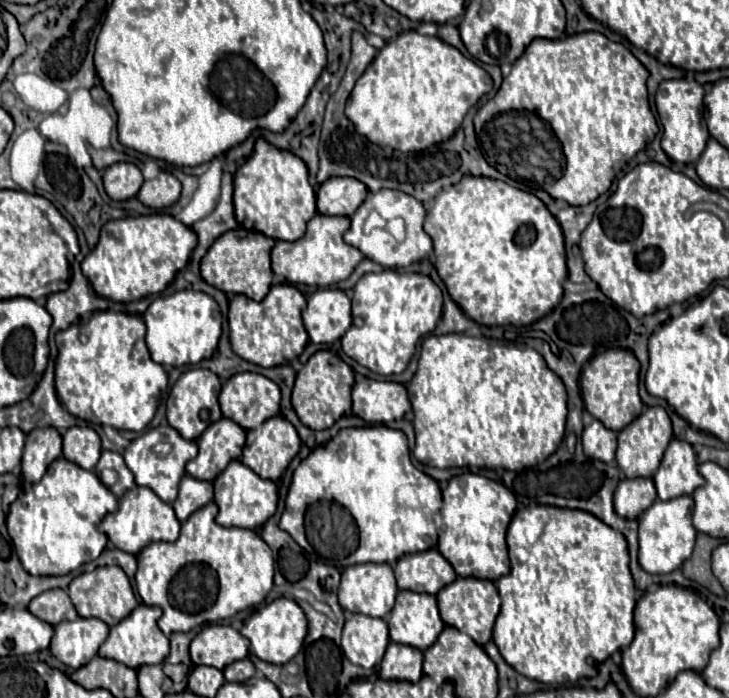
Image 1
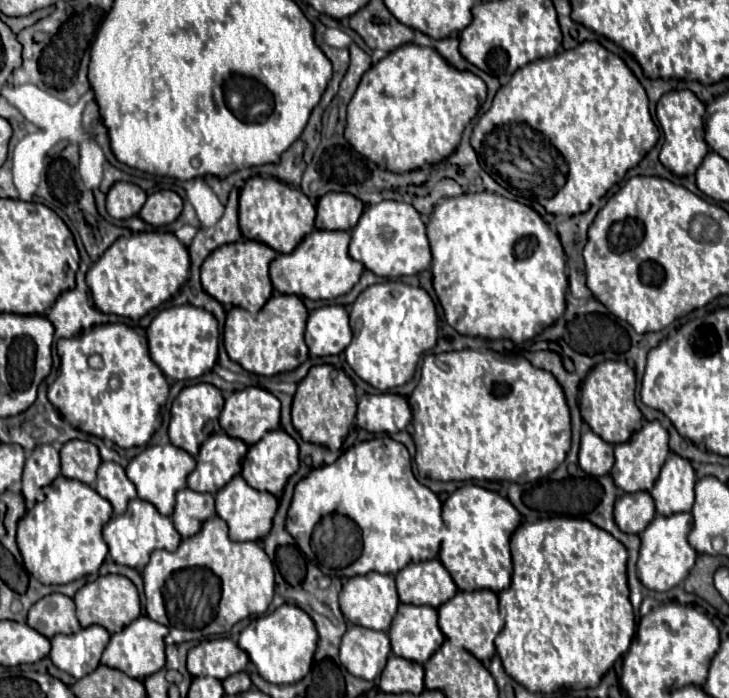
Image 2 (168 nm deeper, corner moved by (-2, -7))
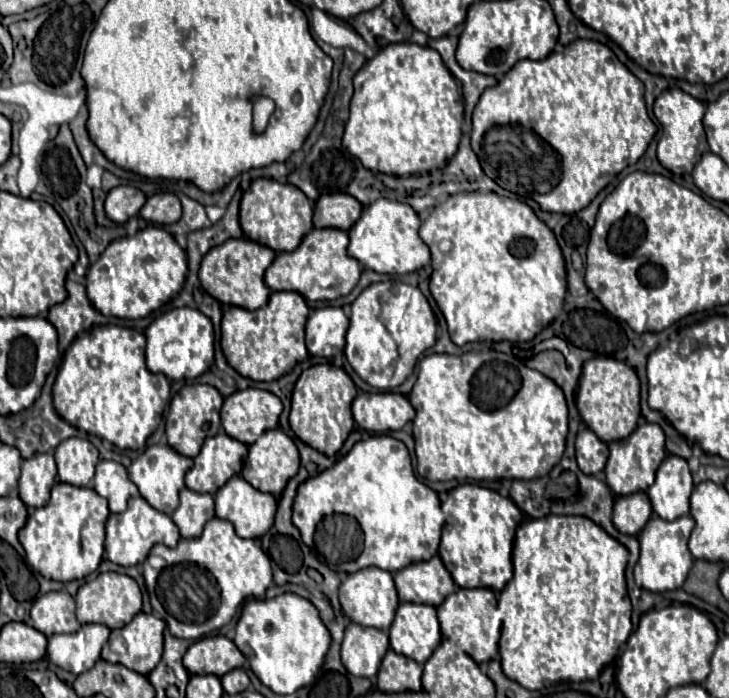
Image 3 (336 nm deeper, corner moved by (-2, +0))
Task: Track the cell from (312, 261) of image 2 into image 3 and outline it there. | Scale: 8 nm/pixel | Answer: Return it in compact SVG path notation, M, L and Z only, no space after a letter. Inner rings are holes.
M313 229L295 251L279 253L265 273L265 283L273 291L297 291L311 301L331 301L347 295L359 281L361 265L347 255L349 237L341 229Z

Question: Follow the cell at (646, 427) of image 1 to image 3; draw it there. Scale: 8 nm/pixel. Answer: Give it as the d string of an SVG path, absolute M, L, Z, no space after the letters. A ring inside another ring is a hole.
M641 421L639 427L623 441L609 443L609 459L605 465L605 477L607 485L617 495L631 495L637 491L647 491L655 481L655 471L665 459L665 433L659 425Z

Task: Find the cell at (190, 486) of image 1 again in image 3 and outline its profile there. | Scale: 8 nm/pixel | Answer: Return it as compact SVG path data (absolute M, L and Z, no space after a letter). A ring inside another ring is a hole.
M185 487L179 493L179 497L181 497L181 503L171 515L171 519L179 527L181 537L199 537L199 533L203 531L203 525L215 517L213 495L197 493Z

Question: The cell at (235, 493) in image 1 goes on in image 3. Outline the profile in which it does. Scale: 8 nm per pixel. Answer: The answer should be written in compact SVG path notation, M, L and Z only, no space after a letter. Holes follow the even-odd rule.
M241 475L231 477L217 493L215 493L215 515L221 519L227 519L233 523L235 533L243 539L257 539L267 529L271 529L275 520L275 509L277 509L277 499L271 493L263 493L251 483L247 483Z

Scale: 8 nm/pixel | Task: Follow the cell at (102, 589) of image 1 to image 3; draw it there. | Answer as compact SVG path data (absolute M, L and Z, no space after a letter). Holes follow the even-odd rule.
M99 573L93 581L79 587L77 595L77 621L79 623L101 623L109 629L127 625L141 611L141 591L135 579L121 573Z

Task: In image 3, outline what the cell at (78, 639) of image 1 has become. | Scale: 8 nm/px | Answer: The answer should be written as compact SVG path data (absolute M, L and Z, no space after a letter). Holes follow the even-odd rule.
M83 625L75 633L53 635L49 639L47 657L61 669L75 675L91 669L101 655L103 645L109 639L109 627L105 625Z

